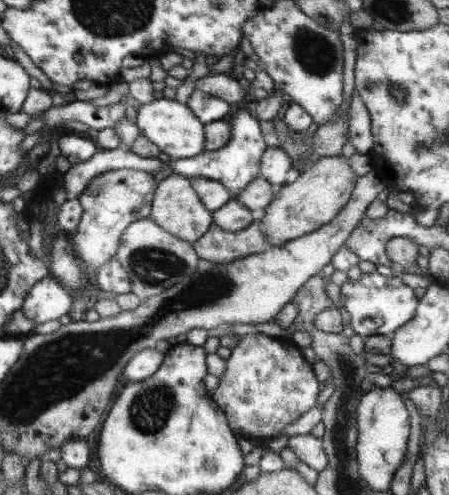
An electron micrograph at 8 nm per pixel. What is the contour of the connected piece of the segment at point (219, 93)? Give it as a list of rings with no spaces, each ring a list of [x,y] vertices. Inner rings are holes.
[[[211,73],[197,79],[193,83],[193,90],[202,91],[206,95],[216,99],[221,99],[224,103],[238,106],[244,97],[239,83],[227,73]]]

